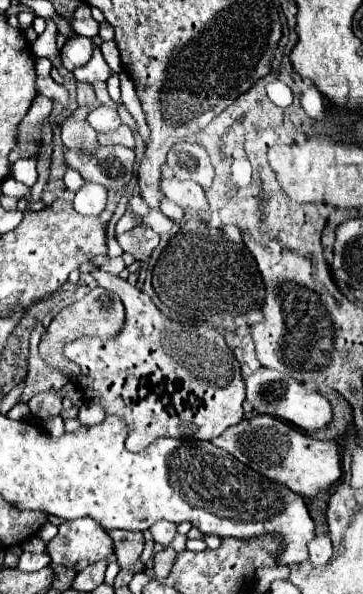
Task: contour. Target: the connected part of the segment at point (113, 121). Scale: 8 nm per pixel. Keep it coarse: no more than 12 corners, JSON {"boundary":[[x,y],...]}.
{"boundary":[[98,107],[88,115],[96,131],[118,129],[116,109]]}

